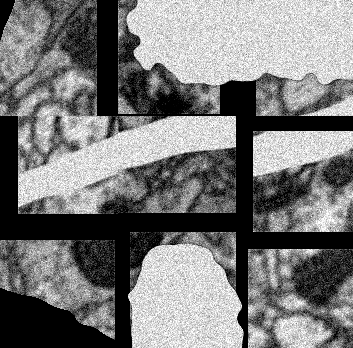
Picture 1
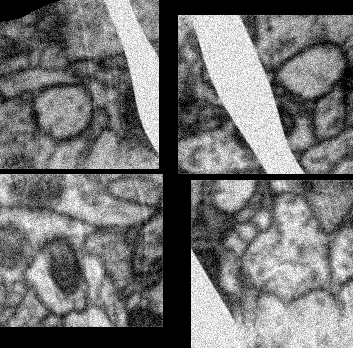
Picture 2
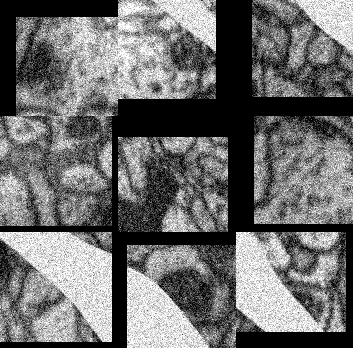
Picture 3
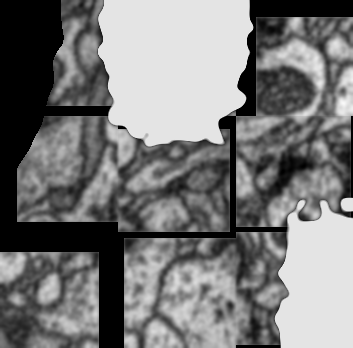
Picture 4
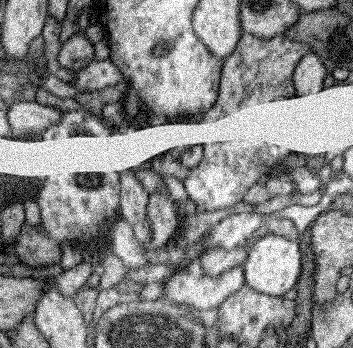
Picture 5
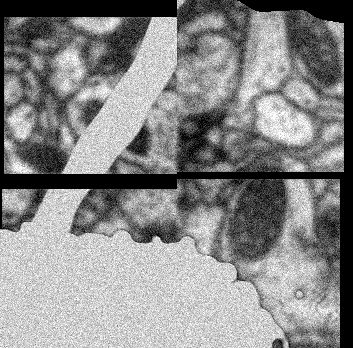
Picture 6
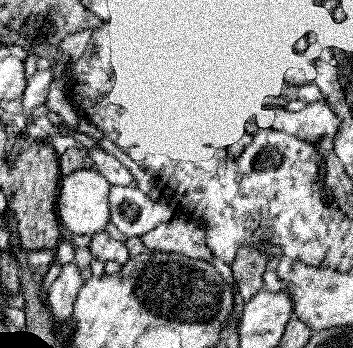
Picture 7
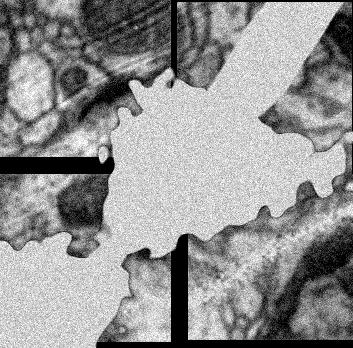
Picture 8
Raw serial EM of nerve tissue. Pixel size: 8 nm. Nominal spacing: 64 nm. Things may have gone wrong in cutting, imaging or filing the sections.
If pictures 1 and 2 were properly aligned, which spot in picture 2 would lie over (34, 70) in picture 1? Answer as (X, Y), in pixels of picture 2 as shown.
(97, 63)

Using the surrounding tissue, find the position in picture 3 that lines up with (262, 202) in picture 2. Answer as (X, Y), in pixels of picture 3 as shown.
(198, 63)

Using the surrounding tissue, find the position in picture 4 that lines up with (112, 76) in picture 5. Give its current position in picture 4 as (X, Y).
(250, 293)

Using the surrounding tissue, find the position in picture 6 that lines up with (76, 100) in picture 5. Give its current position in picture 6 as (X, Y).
(53, 95)

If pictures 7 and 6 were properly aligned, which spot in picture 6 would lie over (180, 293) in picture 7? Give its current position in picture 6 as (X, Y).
(258, 221)

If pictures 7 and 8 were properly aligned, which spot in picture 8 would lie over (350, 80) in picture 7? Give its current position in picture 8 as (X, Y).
(296, 299)

